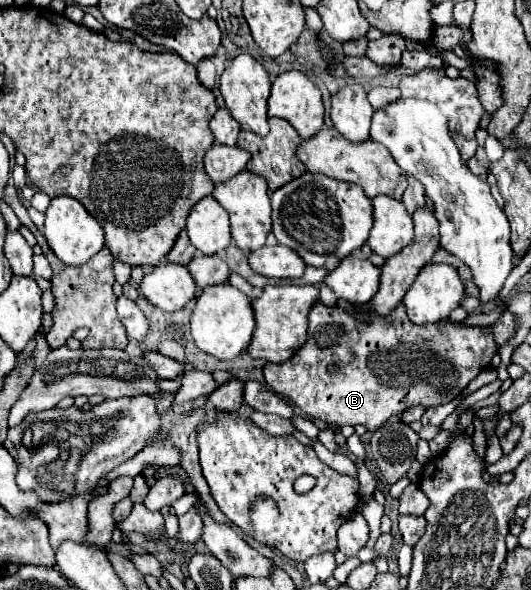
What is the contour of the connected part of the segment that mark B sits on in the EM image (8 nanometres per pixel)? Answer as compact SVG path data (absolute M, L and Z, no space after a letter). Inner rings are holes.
M317 303L309 313L309 333L305 345L291 357L291 361L283 363L265 363L263 377L267 385L303 411L309 419L321 419L333 423L337 427L343 425L365 425L369 431L375 431L385 423L391 415L399 415L413 405L433 407L453 401L471 379L475 379L485 365L491 363L497 353L495 339L491 339L491 327L463 327L453 321L439 321L439 325L411 325L403 303L389 317L377 317L365 305L371 323L363 323L355 319L351 313L341 307L325 307ZM329 365L335 367L331 373Z

